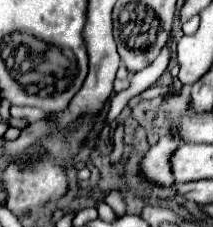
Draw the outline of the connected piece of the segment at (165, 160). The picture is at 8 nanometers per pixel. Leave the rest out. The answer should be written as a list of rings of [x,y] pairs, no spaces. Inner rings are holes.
[[[171,131],[163,133],[159,143],[151,147],[147,157],[141,161],[141,171],[147,179],[157,181],[161,185],[173,185],[173,171],[171,171],[171,155],[179,149],[185,141],[175,137]]]

